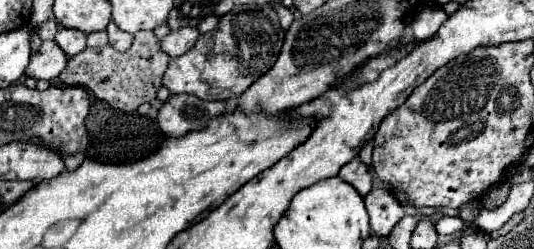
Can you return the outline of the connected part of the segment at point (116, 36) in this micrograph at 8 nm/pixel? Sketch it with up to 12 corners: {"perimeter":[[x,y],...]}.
{"perimeter":[[114,22],[106,32],[110,46],[116,50],[128,50],[134,34],[122,32]]}

